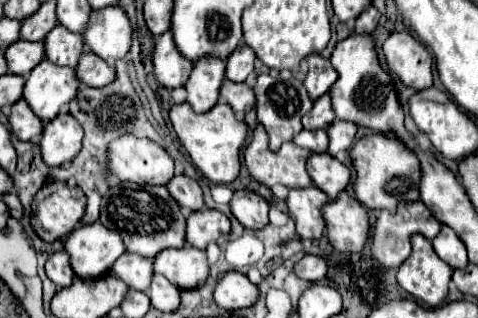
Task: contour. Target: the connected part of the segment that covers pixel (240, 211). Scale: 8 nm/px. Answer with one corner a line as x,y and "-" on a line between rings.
249,189
235,191
229,205
237,221
249,229
263,229
269,223
269,203
259,193
253,193

